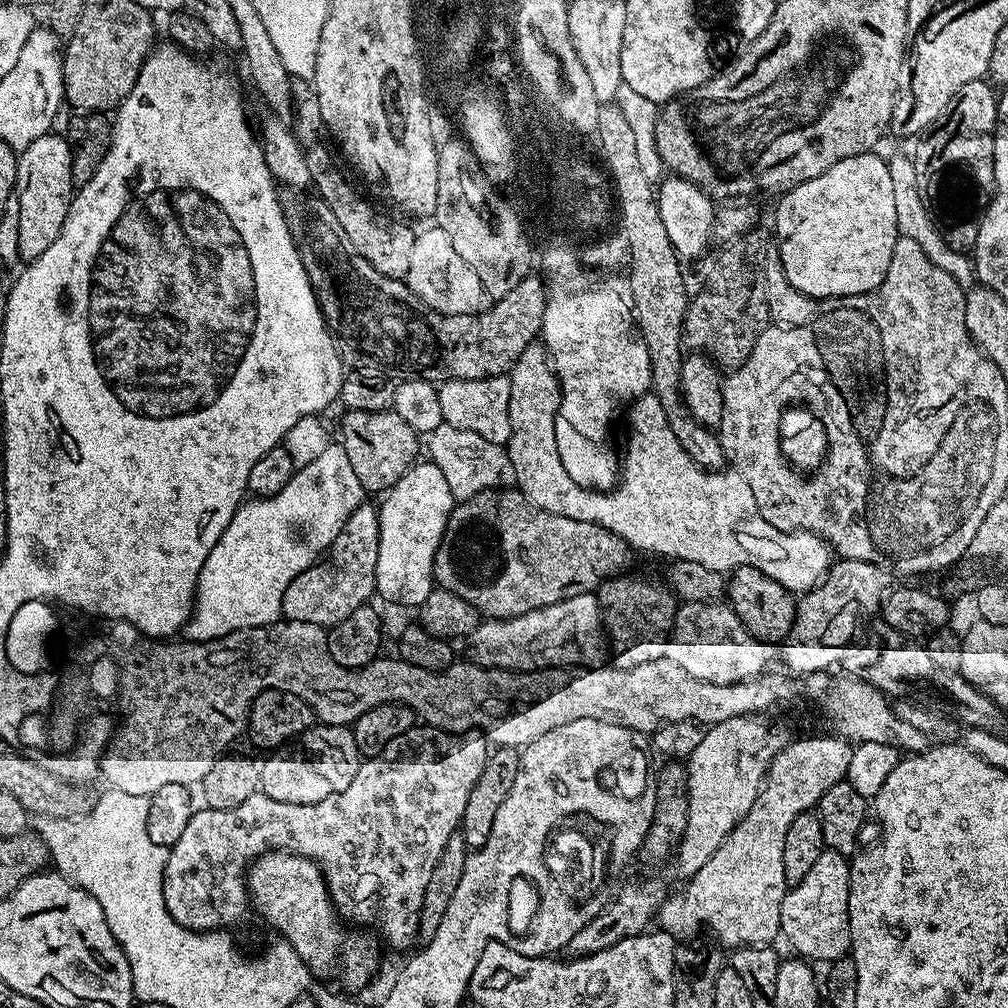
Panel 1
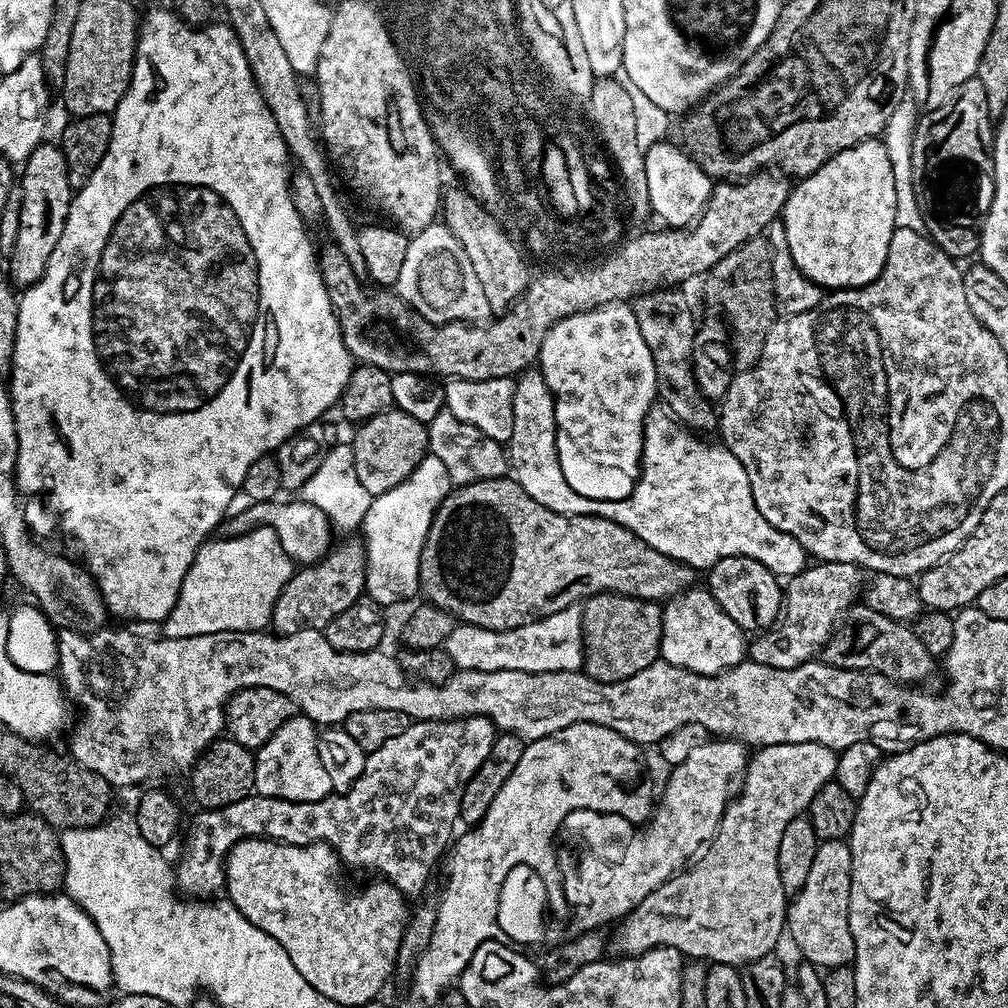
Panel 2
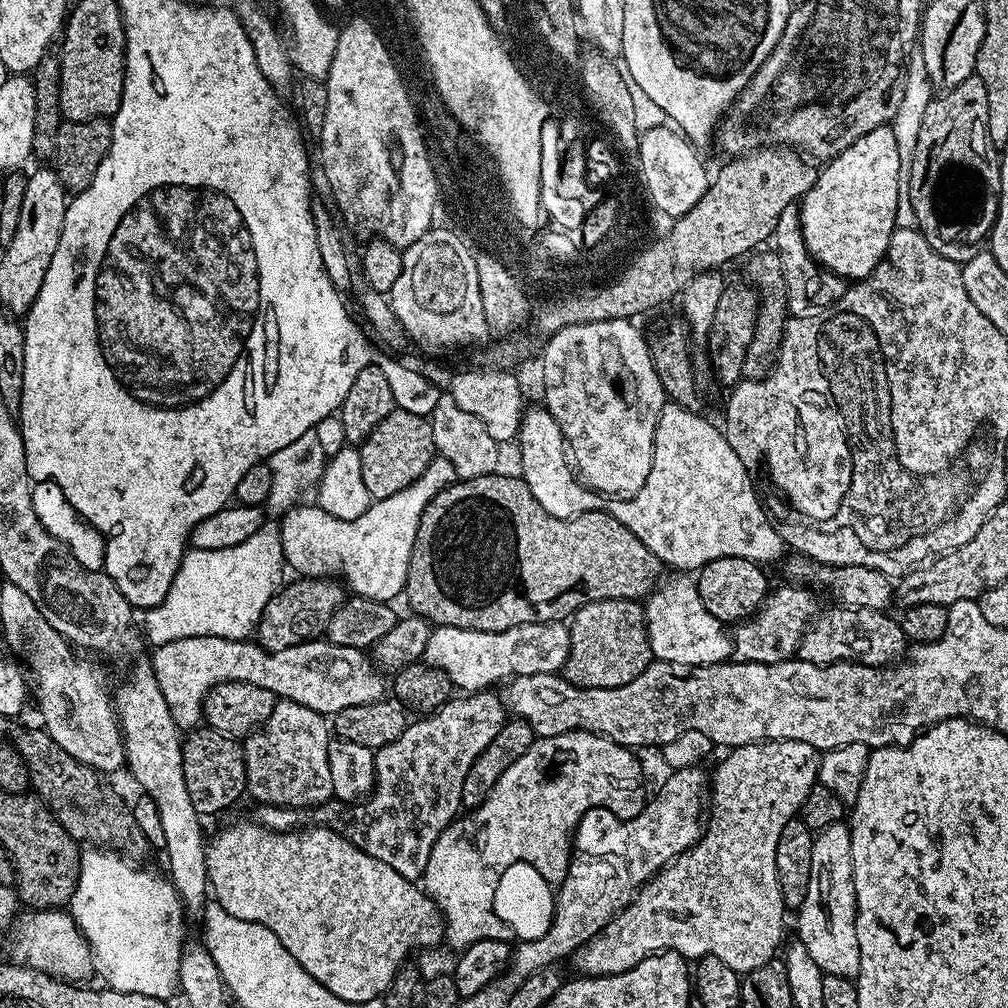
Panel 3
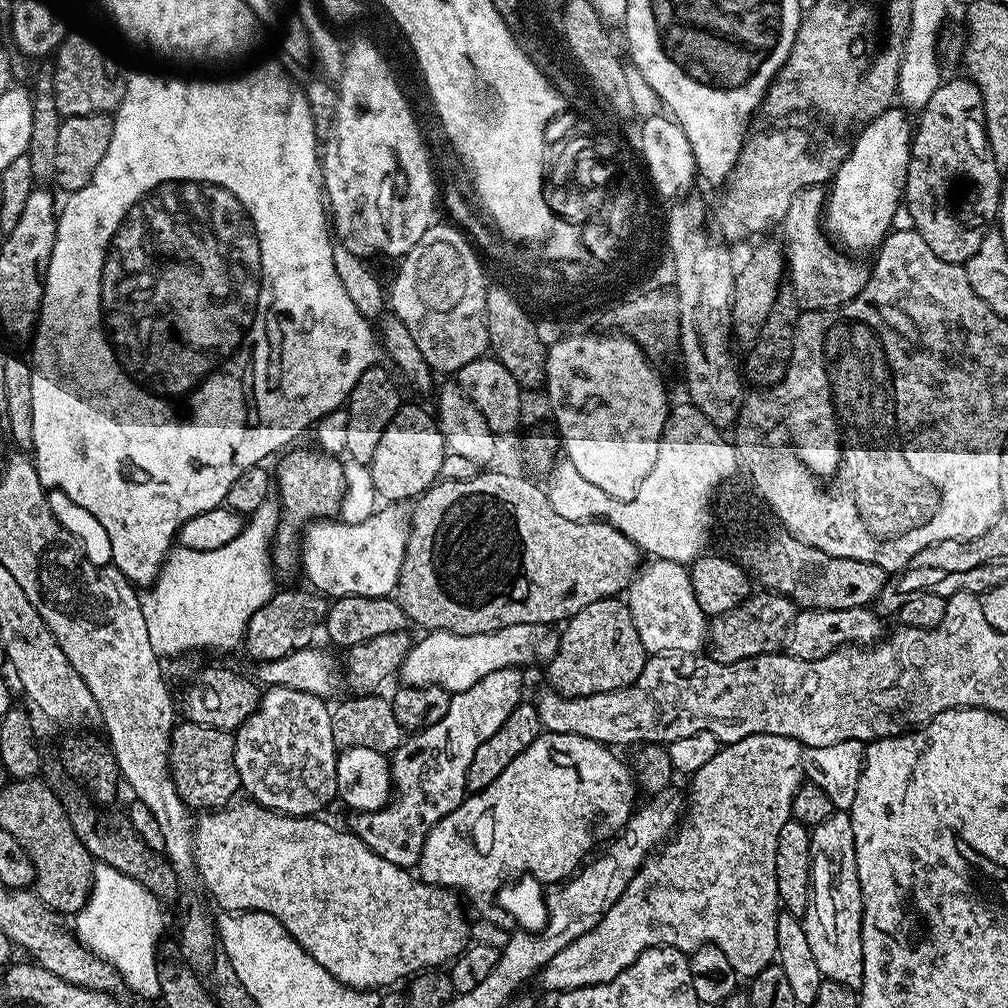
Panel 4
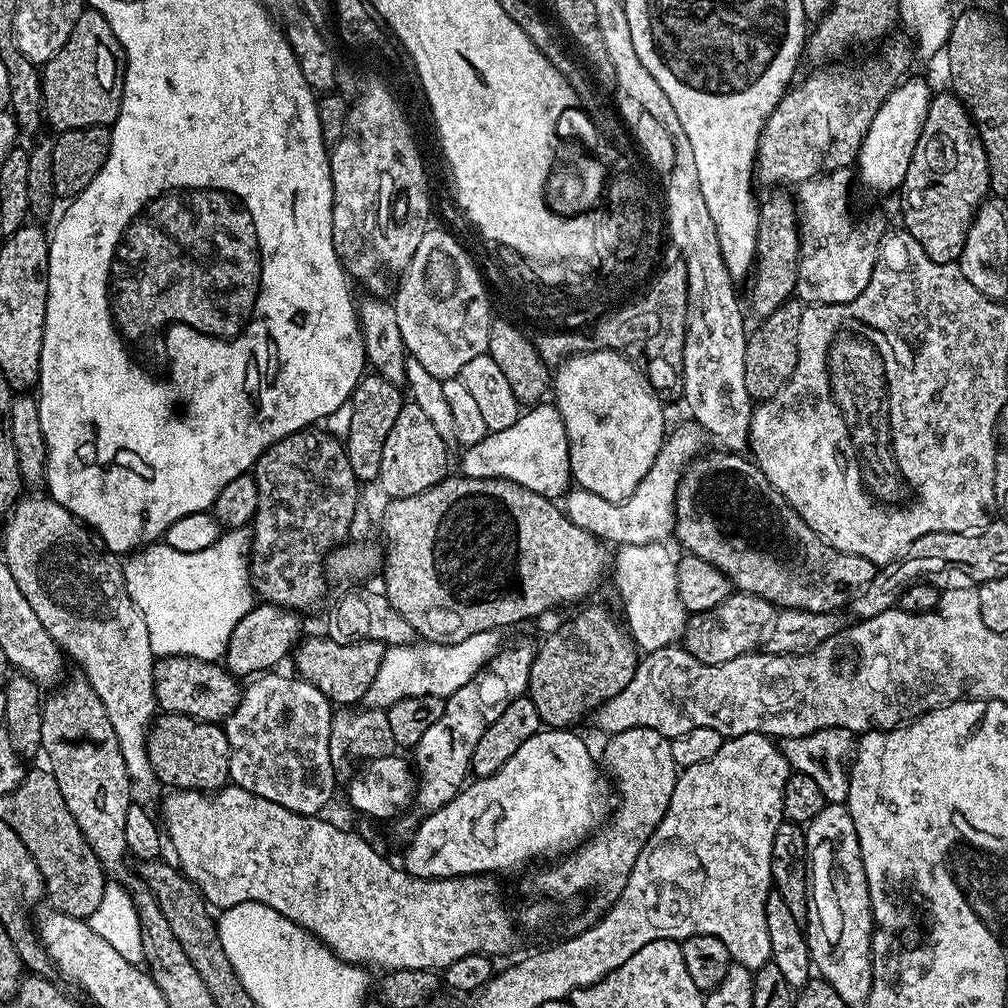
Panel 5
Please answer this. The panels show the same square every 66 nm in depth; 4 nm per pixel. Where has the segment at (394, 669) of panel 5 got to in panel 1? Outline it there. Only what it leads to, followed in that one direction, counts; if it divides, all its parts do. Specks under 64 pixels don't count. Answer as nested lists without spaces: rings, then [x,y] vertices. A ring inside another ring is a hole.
[[[593,593],[578,594],[574,598],[566,598],[562,602],[554,602],[554,606],[542,606],[538,610],[530,610],[524,616],[515,616],[509,620],[490,620],[485,619],[477,624],[472,635],[467,637],[466,644],[472,647],[475,663],[482,668],[506,668],[509,670],[539,670],[542,668],[554,668],[557,666],[592,666],[597,663],[600,656],[600,644],[602,648],[602,609],[599,600]]]

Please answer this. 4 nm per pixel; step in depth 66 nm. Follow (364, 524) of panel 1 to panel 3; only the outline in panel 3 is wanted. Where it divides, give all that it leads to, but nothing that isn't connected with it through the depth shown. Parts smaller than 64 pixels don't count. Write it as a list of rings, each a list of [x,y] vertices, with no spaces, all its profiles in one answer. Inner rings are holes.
[[[296,578],[285,583],[270,598],[266,610],[256,625],[255,639],[267,652],[286,650],[307,640],[323,637],[328,631],[330,618],[346,599],[346,588],[336,578]]]

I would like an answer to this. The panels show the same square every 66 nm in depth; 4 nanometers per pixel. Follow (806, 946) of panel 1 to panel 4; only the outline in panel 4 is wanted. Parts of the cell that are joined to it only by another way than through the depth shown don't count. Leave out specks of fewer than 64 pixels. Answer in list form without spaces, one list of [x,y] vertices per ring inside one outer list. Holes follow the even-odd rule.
[[[833,811],[826,822],[817,824],[812,833],[812,903],[808,913],[802,917],[806,930],[806,938],[810,938],[810,951],[814,954],[814,962],[818,962],[818,970],[824,980],[833,980],[843,988],[859,989],[862,982],[862,890],[858,882],[858,866],[854,850],[854,830],[852,817],[847,811]]]

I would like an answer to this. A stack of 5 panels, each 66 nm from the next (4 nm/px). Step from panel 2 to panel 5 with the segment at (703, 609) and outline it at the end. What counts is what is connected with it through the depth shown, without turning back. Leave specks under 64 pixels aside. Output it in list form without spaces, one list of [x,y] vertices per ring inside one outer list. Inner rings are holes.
[[[663,543],[622,544],[614,552],[616,588],[624,603],[624,616],[628,619],[626,628],[633,644],[640,650],[649,647],[648,636],[680,638],[688,626],[690,613],[682,606],[682,598],[678,598],[676,560],[664,547]]]

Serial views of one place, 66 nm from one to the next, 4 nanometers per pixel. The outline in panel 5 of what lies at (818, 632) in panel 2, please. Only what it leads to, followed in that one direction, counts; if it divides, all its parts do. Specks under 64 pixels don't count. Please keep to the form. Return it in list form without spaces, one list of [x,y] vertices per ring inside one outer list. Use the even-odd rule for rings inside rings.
[[[736,590],[718,606],[689,615],[682,644],[690,654],[694,654],[694,658],[707,664],[730,662],[734,658],[757,651],[768,629],[772,627],[773,619],[774,605],[766,602],[766,598]]]

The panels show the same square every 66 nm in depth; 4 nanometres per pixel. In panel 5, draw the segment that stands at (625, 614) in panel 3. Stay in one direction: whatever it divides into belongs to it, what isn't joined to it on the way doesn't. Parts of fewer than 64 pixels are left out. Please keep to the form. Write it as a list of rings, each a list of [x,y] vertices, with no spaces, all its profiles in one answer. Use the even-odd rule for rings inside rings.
[[[589,603],[587,606],[584,606],[584,607],[589,606],[589,608],[582,609],[581,612],[577,614],[577,616],[570,617],[569,620],[566,621],[565,624],[561,626],[561,628],[554,629],[553,632],[550,633],[549,636],[546,637],[545,640],[541,642],[540,648],[538,644],[538,651],[535,653],[535,655],[533,655],[533,658],[532,658],[532,665],[530,666],[530,678],[528,679],[528,691],[526,694],[528,695],[528,697],[530,697],[530,699],[532,699],[532,701],[534,702],[534,706],[538,706],[538,714],[540,715],[541,725],[547,726],[549,729],[552,729],[552,730],[568,730],[573,727],[572,723],[574,723],[575,720],[580,720],[583,718],[583,716],[591,717],[593,713],[595,713],[596,709],[601,708],[602,705],[604,705],[606,701],[609,700],[610,698],[614,698],[614,694],[618,694],[619,692],[621,692],[621,690],[626,690],[626,685],[630,683],[630,678],[634,678],[634,674],[636,673],[636,666],[638,663],[638,649],[636,645],[633,644],[631,635],[629,635],[629,633],[625,631],[625,629],[621,627],[621,625],[620,625],[621,629],[619,628],[618,625],[616,625],[615,618],[612,617],[611,614],[608,613],[607,610],[604,609],[602,605],[600,604],[591,605],[591,604],[592,603]]]

